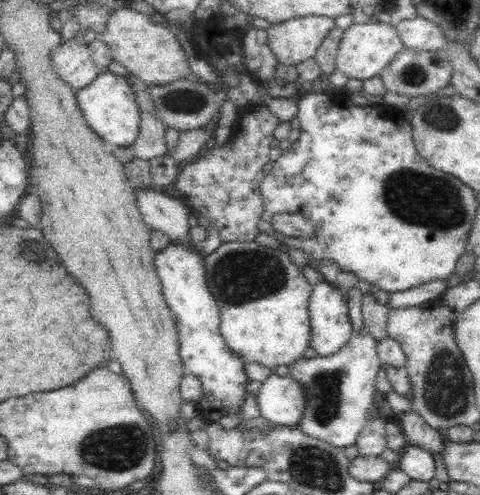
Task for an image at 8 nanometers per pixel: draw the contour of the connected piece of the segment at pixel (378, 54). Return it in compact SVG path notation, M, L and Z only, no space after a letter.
M353 23L342 33L336 56L336 70L344 73L349 79L371 79L379 75L404 49L404 44L393 26L376 23Z

